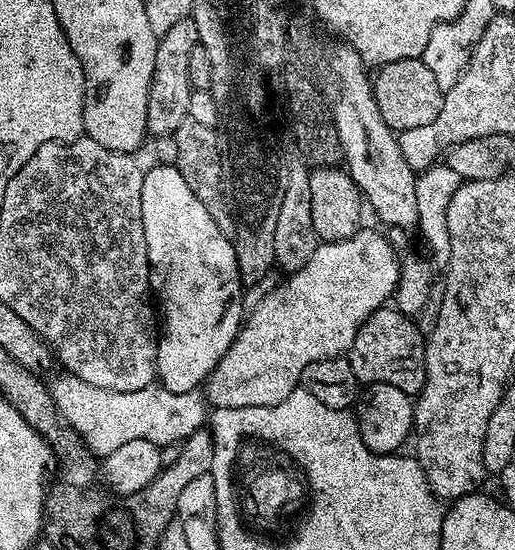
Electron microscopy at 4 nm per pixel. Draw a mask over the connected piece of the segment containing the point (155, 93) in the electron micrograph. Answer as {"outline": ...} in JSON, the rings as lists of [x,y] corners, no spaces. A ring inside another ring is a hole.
{"outline":[[[186,17],[172,25],[165,35],[157,39],[155,52],[155,72],[151,76],[151,88],[147,96],[147,128],[149,134],[174,134],[189,116],[191,104],[191,60],[189,53],[198,45],[197,29],[192,17]]]}

